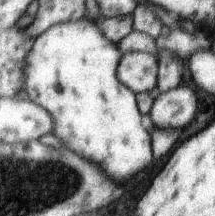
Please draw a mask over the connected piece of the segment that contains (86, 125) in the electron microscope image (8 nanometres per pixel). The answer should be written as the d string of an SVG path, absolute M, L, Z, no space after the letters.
M90 17L60 22L37 36L26 61L25 90L35 103L45 107L53 116L53 134L66 149L82 154L82 158L90 158L90 162L98 162L110 178L128 184L130 180L136 180L144 166L152 166L152 136L142 124L134 92L119 78L122 52L116 43L104 36L96 23L97 20Z

